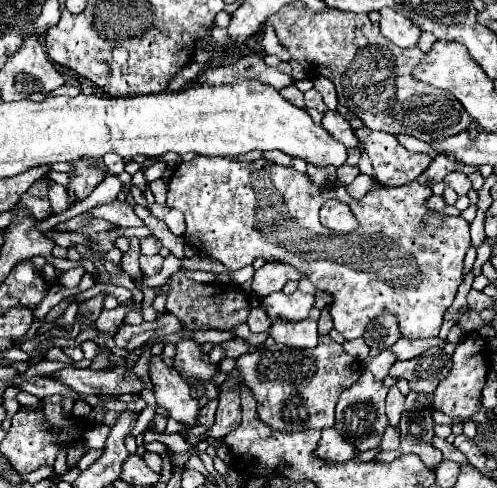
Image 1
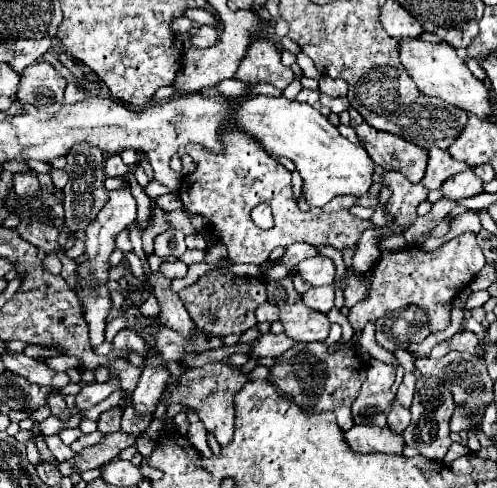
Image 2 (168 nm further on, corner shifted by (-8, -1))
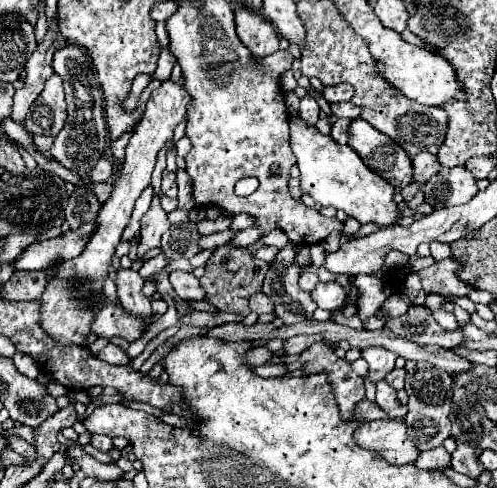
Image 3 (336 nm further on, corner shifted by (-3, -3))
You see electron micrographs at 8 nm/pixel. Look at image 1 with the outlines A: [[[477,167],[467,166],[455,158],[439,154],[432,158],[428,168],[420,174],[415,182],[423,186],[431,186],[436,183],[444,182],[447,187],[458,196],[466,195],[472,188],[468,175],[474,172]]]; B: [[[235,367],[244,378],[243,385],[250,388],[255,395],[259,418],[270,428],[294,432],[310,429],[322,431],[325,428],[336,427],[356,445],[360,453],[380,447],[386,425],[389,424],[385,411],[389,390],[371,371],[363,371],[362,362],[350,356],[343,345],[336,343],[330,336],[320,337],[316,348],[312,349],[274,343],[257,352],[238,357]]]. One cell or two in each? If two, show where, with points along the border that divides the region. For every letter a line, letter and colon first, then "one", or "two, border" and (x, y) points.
A: two, border (467, 175), (462, 171), (454, 170), (443, 181)
B: two, border (363, 371), (355, 382), (338, 397), (334, 408), (334, 426)

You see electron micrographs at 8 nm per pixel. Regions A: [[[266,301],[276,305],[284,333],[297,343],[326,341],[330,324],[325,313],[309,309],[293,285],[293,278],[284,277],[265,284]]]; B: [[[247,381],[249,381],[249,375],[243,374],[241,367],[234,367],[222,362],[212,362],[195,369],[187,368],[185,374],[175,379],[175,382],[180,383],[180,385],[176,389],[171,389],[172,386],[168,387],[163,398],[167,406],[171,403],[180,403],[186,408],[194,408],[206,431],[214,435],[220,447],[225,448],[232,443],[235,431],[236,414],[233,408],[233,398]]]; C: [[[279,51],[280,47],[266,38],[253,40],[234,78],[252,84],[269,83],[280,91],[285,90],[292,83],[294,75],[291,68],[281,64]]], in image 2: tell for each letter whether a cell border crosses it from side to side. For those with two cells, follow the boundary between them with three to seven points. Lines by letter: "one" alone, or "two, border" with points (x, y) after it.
A: one
B: one
C: one

